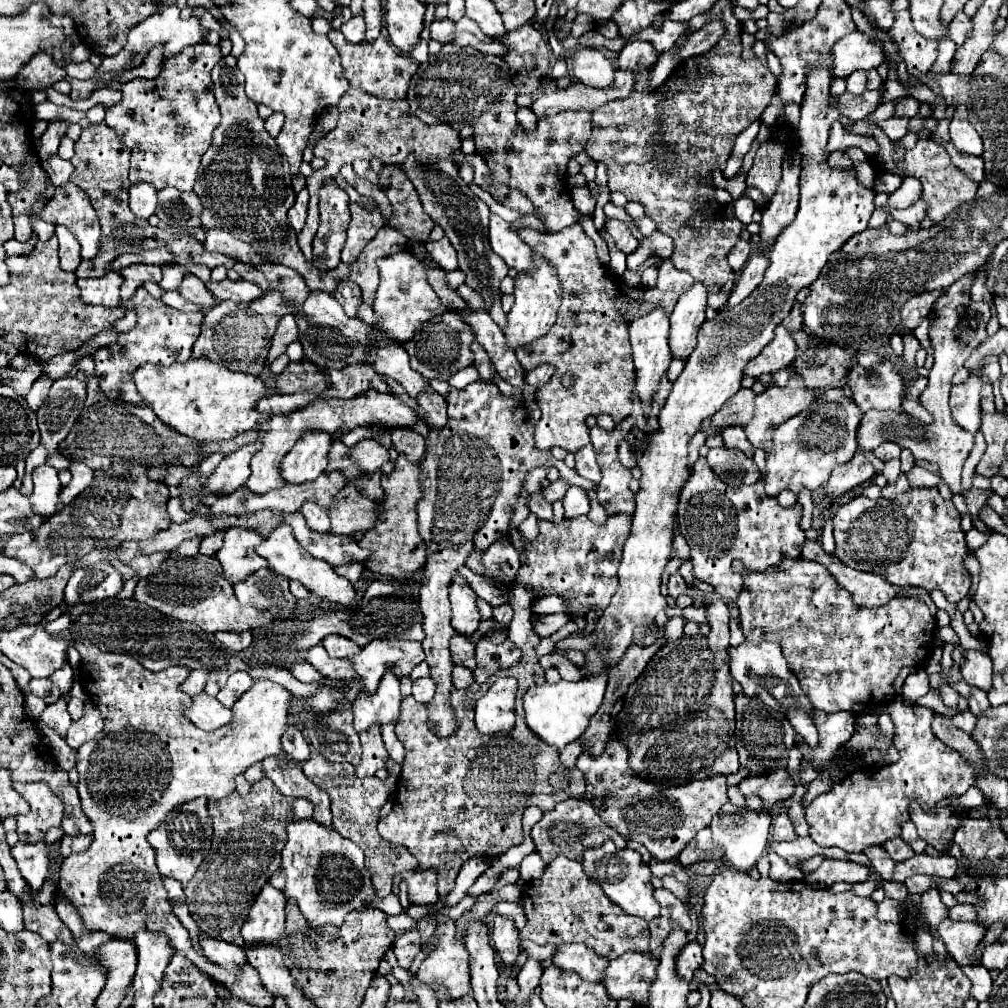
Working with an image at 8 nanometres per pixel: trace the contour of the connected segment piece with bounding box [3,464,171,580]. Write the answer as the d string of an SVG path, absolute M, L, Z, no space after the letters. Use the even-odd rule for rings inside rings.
M135 464L133 468L117 466L113 470L95 470L93 484L79 494L61 512L47 518L47 522L31 532L13 534L3 554L27 564L35 580L45 580L57 574L63 564L71 564L95 548L115 548L125 540L153 538L159 530L169 528L165 512L169 490L161 482L147 478L147 468Z

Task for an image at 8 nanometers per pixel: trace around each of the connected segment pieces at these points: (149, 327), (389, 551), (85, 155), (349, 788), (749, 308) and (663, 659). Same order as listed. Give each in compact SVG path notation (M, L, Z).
M139 288L137 292L135 292L135 296L133 296L133 302L135 302L135 312L137 312L137 326L133 328L133 330L129 330L129 332L125 332L125 334L119 334L119 346L111 346L111 350L99 350L99 354L95 354L95 374L97 374L97 378L99 378L99 386L101 386L101 390L109 396L109 398L117 398L117 400L123 400L123 402L129 402L129 404L143 404L143 406L147 406L145 402L143 402L143 398L139 398L139 392L135 390L135 384L131 382L131 370L135 370L135 368L139 368L139 366L143 366L145 362L153 362L153 364L167 364L167 366L171 366L173 362L187 362L189 358L191 358L191 348L193 348L193 344L195 344L195 340L199 338L199 334L201 334L201 322L203 322L203 312L199 310L199 312L179 312L179 310L175 310L175 308L169 308L169 306L165 306L161 300L157 300L157 298L153 298L145 288Z
M399 454L395 462L395 470L389 476L381 478L381 486L385 488L385 520L377 520L375 528L371 532L365 532L361 546L367 546L373 550L371 562L365 566L373 572L387 574L393 578L409 578L415 570L419 570L427 560L427 544L423 542L419 528L417 528L417 502L423 498L421 488L421 472L419 462L409 462L407 454Z
M105 122L99 124L89 124L89 128L85 128L79 136L79 140L75 142L75 154L71 158L71 164L75 166L75 172L71 174L71 182L75 182L79 188L83 188L87 192L87 196L91 198L91 204L97 210L99 222L101 222L101 232L103 232L103 246L99 250L99 254L91 260L81 260L81 266L75 270L77 278L95 278L95 276L103 276L107 270L107 266L125 252L139 252L139 250L149 250L149 248L169 248L175 256L175 262L185 266L185 264L205 264L207 268L217 268L217 266L225 266L225 268L235 268L239 272L241 278L245 280L253 280L257 286L261 286L263 290L269 288L265 276L261 272L251 272L255 268L239 264L219 252L207 252L203 248L203 244L193 238L193 236L181 236L181 234L169 234L161 228L155 228L147 222L139 222L135 220L135 216L129 210L129 158L131 158L131 150L127 150L127 146L123 146L121 138L115 134L115 130L111 130Z
M321 754L309 758L303 762L303 772L307 778L311 778L321 790L325 790L331 798L331 812L333 812L333 828L343 836L353 840L357 846L363 848L365 852L365 866L371 872L371 882L375 886L375 892L385 898L393 890L393 874L397 872L407 872L417 866L415 858L407 854L405 846L395 846L387 840L383 840L377 832L377 822L379 822L379 810L385 806L389 792L395 790L395 778L387 778L381 782L377 776L367 776L359 778L353 770L351 764L341 762L333 764Z
M807 68L807 92L801 104L801 122L797 128L797 150L805 158L801 172L801 204L795 220L783 228L775 246L769 252L769 266L763 282L731 310L719 310L713 320L705 320L699 328L697 346L687 358L687 364L679 378L673 382L673 390L659 414L659 432L647 436L645 444L637 450L637 464L641 466L641 490L637 492L637 508L633 514L631 534L623 546L623 558L619 564L619 590L611 598L611 604L597 618L595 630L583 634L583 630L559 640L555 648L579 650L585 656L585 664L579 668L583 678L607 674L615 668L633 644L637 628L645 628L643 642L655 642L655 616L669 608L667 598L661 596L661 574L671 558L673 520L677 516L679 492L689 478L687 442L699 430L701 420L713 416L737 390L741 388L745 364L771 342L775 328L791 312L797 294L809 288L817 278L827 258L837 252L851 236L863 232L871 218L873 190L863 188L855 180L855 170L833 170L823 156L829 128L839 120L839 112L829 104L831 72L825 68Z
M715 600L705 606L705 616L711 632L707 636L681 636L679 640L661 646L643 674L629 686L623 696L623 708L615 716L613 736L625 742L629 750L629 768L645 782L673 786L691 780L705 780L715 774L729 776L739 770L735 754L735 692L727 666L729 606L723 600Z

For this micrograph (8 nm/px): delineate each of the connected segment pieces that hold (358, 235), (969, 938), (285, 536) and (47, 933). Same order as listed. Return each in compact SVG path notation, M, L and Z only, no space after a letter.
M351 202L351 222L347 228L347 240L341 250L341 262L351 264L357 260L365 244L375 238L375 234L385 226L379 210L365 210L363 206Z
M945 918L937 926L931 926L931 934L947 946L949 954L955 958L959 966L973 962L975 946L985 936L983 930L975 926L975 922L953 922L949 918Z
M287 524L277 526L277 528L257 546L257 554L263 556L263 558L269 562L269 568L273 568L277 574L287 576L289 580L299 580L303 586L307 586L311 592L315 592L315 594L321 596L321 598L327 598L327 600L331 600L331 602L337 602L337 604L347 606L347 604L353 600L353 596L355 596L355 588L347 582L347 578L337 576L327 562L315 560L311 554L307 554L307 550L301 548L301 544L295 540L295 536L293 536L293 532L291 532L291 526L287 526Z
M47 880L43 890L39 890L39 894L33 894L35 914L31 914L31 910L27 910L27 906L23 906L25 928L31 932L37 932L47 944L53 944L57 938L61 938L63 944L73 952L75 950L73 934L57 918L57 912L53 906L53 898L55 898L53 894L55 894L55 886Z

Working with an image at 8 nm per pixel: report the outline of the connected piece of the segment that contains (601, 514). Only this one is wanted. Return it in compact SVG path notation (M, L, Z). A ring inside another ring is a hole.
M588 490L588 495L590 496L591 508L587 516L596 524L605 524L608 515L605 512L605 509L599 504L596 492L593 490Z

